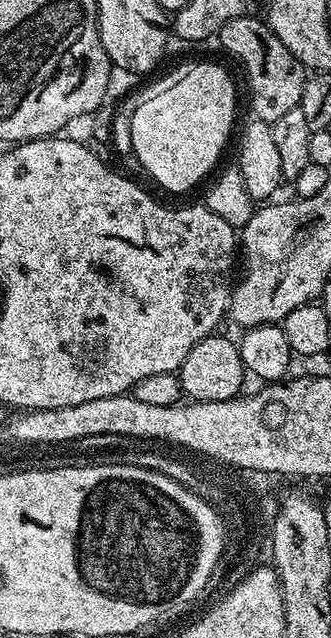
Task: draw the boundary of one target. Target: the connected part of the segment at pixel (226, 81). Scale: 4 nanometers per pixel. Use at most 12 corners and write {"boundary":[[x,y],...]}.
{"boundary":[[197,64],[131,118],[133,156],[185,192],[233,132],[228,70]]}

